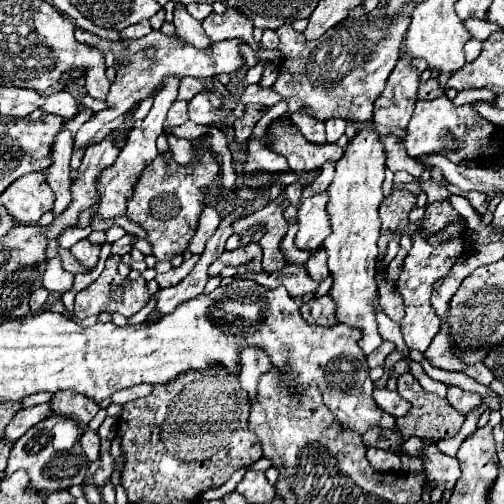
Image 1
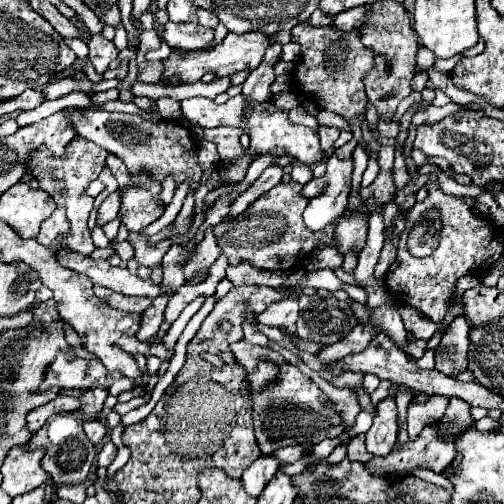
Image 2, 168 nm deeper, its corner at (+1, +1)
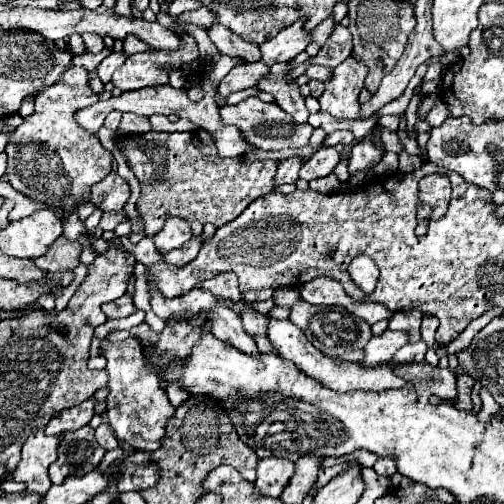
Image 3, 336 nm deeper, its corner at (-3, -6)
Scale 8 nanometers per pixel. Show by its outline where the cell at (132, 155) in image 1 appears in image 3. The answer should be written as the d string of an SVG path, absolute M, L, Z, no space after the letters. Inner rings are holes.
M168 217L162 231L158 231L152 241L160 253L168 253L172 249L180 249L192 237L190 225L180 217Z

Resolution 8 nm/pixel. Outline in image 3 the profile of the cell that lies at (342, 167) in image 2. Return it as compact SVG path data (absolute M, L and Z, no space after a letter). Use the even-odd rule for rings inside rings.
M364 137L360 143L356 143L350 149L350 157L348 157L348 173L358 173L358 171L368 171L372 169L378 161L382 159L382 151L374 147L372 137Z

